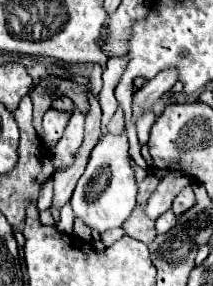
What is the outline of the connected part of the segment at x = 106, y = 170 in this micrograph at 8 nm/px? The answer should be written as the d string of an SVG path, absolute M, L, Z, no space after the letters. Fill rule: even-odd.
M123 129L121 135L105 133L99 139L99 143L93 147L87 169L81 175L81 179L73 191L73 197L71 197L73 213L89 229L105 233L105 231L117 229L125 223L125 219L131 215L131 211L135 207L135 197L137 197L137 181L135 181L135 173L131 167L127 131Z

